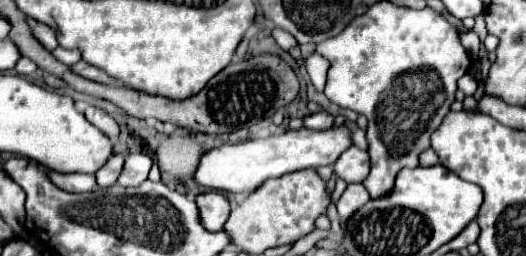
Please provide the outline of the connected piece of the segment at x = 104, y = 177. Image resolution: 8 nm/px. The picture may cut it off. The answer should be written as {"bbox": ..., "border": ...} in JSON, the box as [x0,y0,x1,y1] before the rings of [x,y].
{"bbox":[96,154,124,188],"border":[[[120,154],[112,156],[112,158],[96,172],[96,182],[98,182],[98,186],[106,188],[106,186],[116,184],[118,174],[122,172],[122,166],[124,166],[124,156],[120,156]]]}

